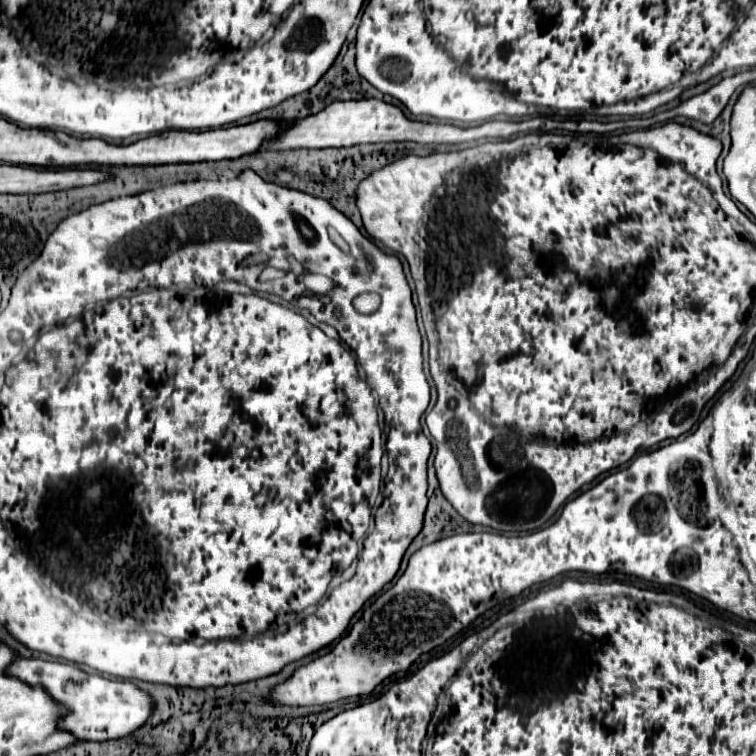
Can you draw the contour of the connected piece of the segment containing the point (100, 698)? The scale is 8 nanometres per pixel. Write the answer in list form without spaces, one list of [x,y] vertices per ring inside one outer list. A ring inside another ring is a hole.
[[[17,659],[7,665],[5,673],[31,687],[45,689],[53,701],[65,707],[65,715],[59,719],[59,729],[75,735],[81,741],[109,741],[133,733],[147,721],[151,713],[151,699],[139,691],[131,681],[107,679],[101,675],[89,675],[75,665],[43,661],[43,659]]]

